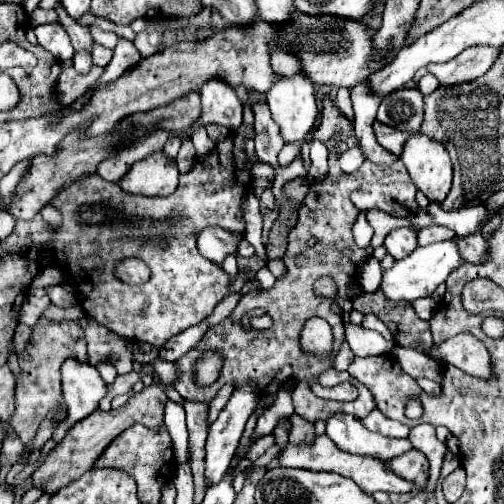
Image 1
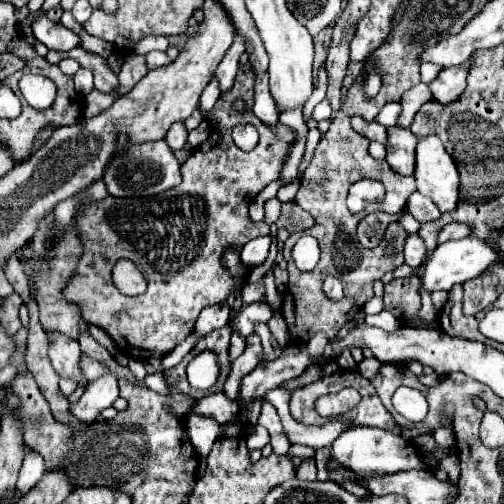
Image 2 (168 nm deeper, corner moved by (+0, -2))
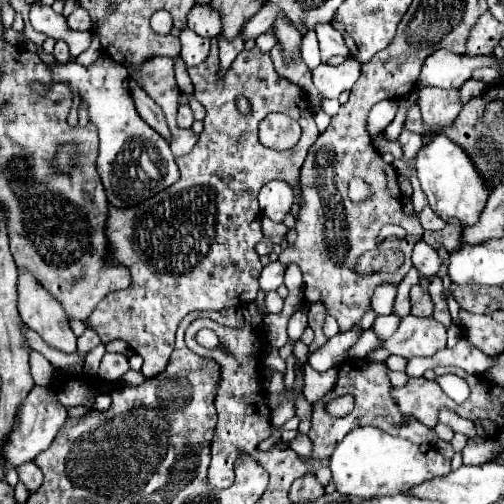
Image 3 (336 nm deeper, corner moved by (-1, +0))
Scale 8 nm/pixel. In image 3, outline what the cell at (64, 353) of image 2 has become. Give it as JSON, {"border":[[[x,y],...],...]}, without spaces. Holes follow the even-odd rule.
{"border":[[[21,270],[19,272],[19,314],[23,322],[41,334],[41,338],[63,352],[77,350],[77,336],[69,328],[63,306],[37,282],[37,278]]]}

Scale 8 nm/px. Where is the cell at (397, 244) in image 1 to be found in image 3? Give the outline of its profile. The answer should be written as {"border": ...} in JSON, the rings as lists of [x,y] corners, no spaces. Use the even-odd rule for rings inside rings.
{"border":[[[421,240],[413,250],[413,266],[419,270],[421,276],[435,276],[441,268],[441,258],[437,250],[433,250],[429,244]]]}

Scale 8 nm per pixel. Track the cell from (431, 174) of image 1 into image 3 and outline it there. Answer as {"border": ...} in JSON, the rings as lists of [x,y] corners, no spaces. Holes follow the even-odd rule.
{"border":[[[437,134],[429,146],[423,146],[419,150],[415,166],[421,188],[427,194],[429,206],[437,216],[441,216],[445,222],[457,218],[463,226],[477,224],[489,198],[489,182],[479,174],[479,170],[473,166],[473,160],[461,146],[457,146],[445,134]]]}

